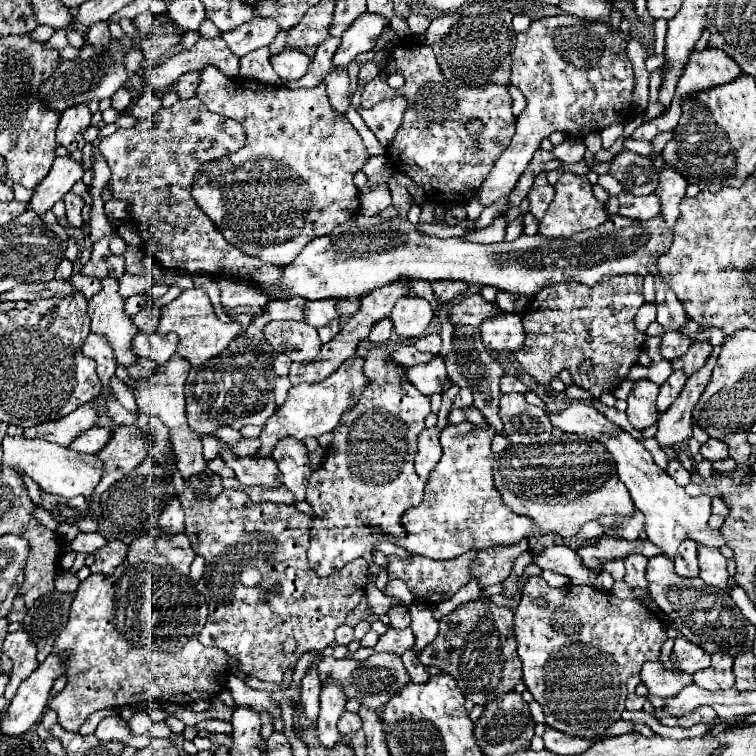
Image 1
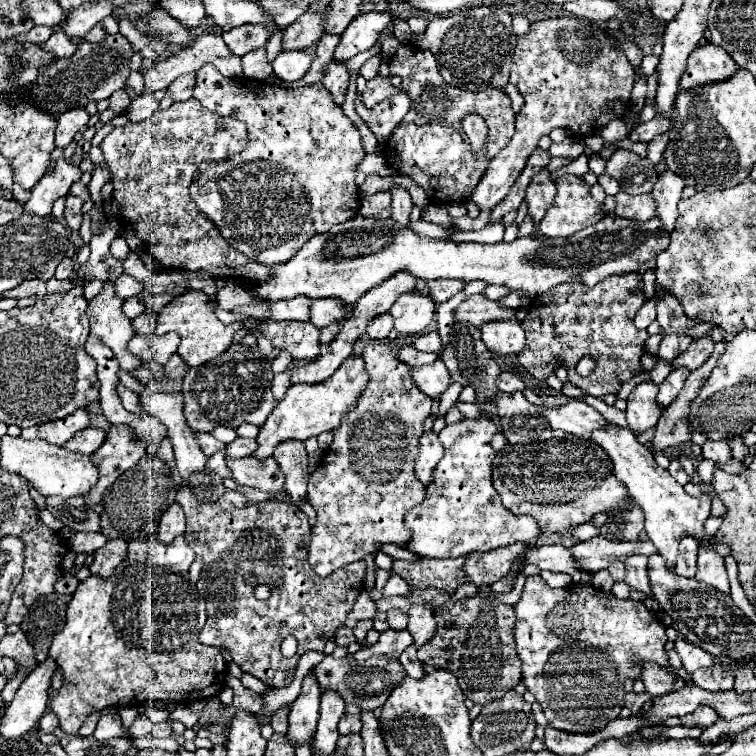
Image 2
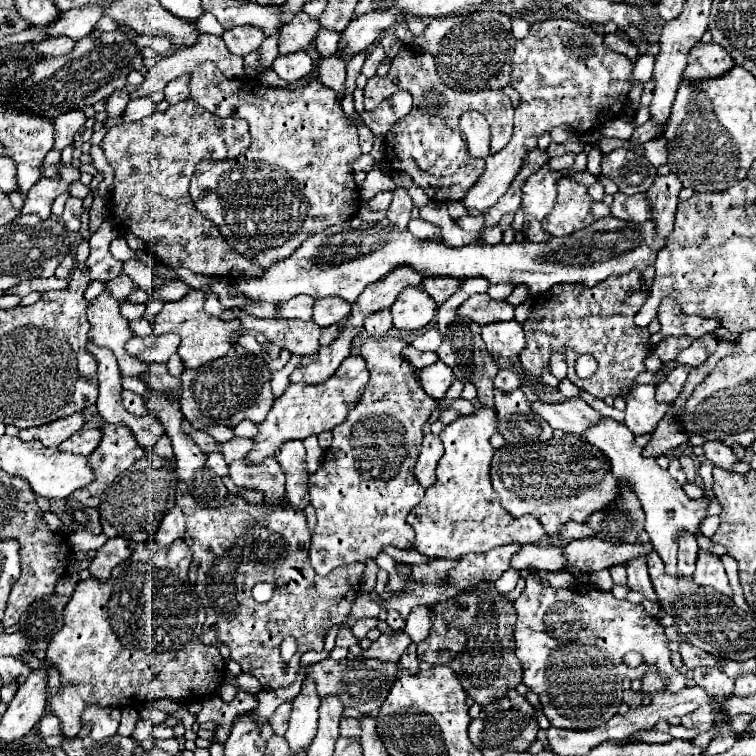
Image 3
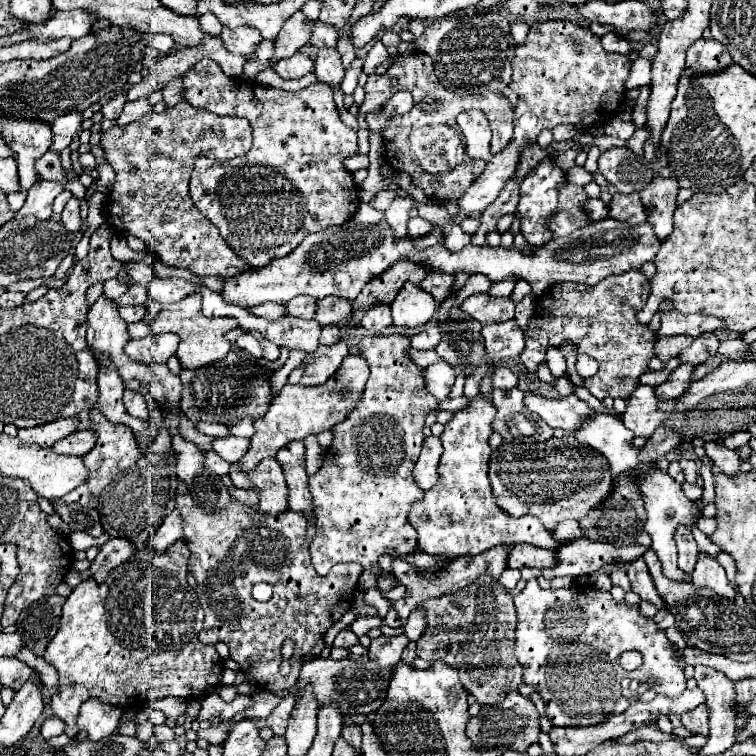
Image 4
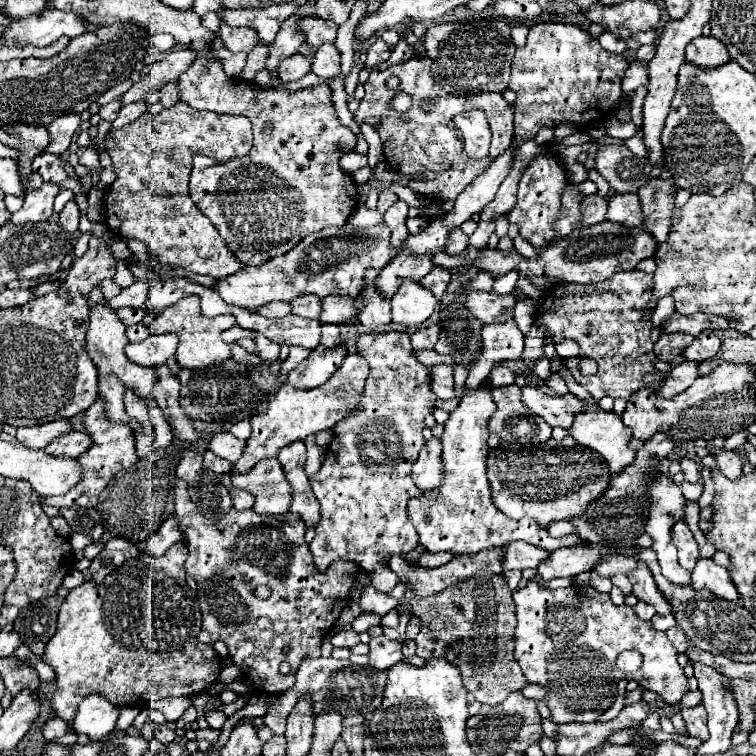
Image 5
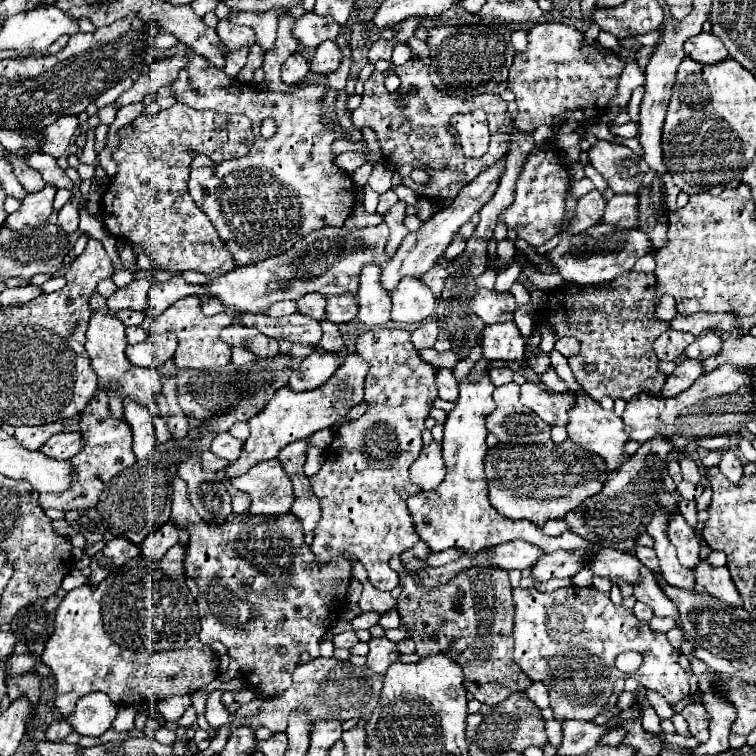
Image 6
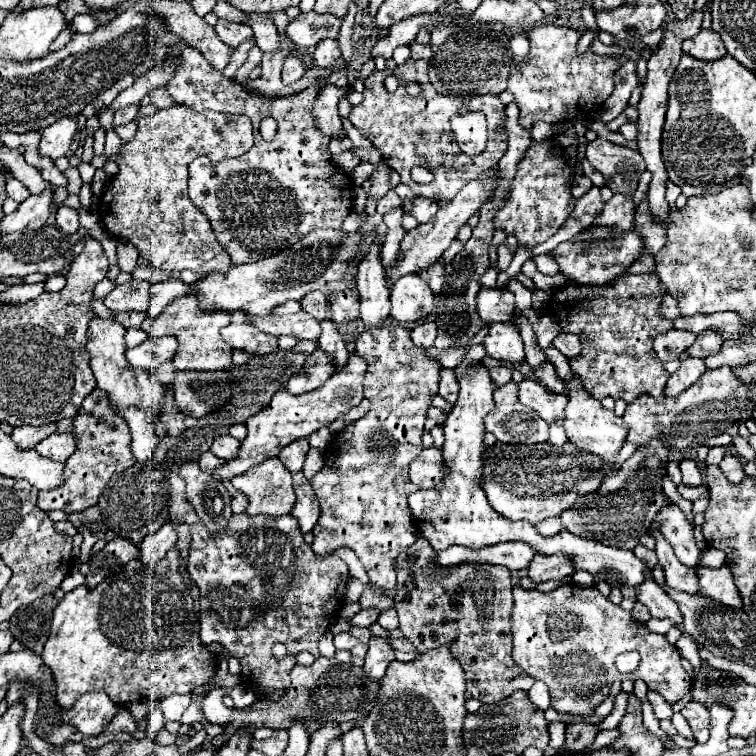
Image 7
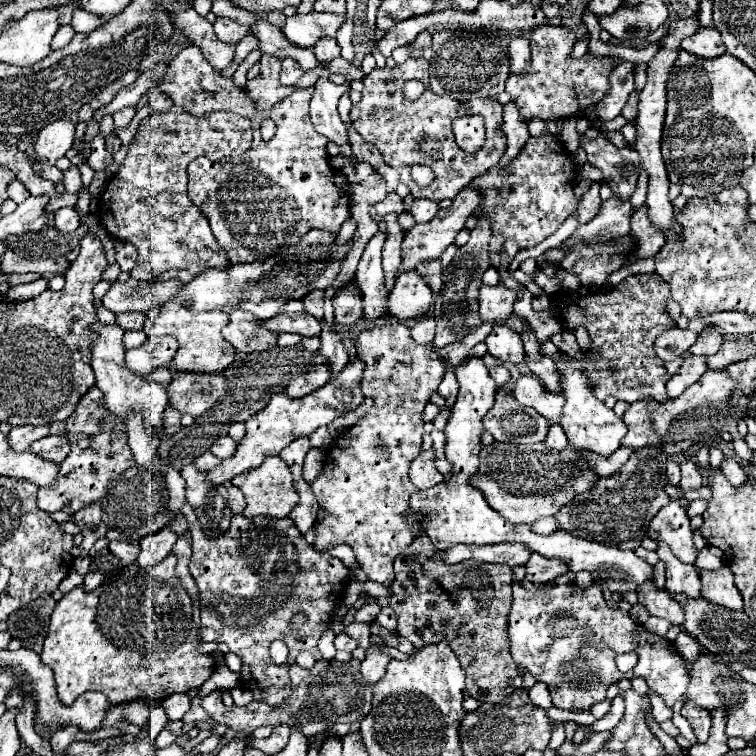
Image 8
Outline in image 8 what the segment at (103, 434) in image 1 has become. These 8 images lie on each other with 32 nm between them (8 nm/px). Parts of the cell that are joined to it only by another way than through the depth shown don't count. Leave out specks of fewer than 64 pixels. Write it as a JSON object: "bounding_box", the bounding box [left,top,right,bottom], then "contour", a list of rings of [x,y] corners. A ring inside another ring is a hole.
{"bounding_box":[30,436,70,462],"contour":[[[46,436],[44,440],[38,440],[30,448],[38,456],[44,456],[52,462],[62,462],[70,454],[70,440],[66,436]]]}

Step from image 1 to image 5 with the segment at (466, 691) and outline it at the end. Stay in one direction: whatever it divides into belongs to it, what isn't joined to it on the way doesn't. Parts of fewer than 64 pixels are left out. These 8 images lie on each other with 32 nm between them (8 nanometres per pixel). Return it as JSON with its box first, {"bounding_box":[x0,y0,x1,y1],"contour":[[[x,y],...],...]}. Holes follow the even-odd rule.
{"bounding_box":[402,576,526,706],"contour":[[[502,576],[480,580],[480,584],[468,580],[468,584],[458,584],[456,588],[420,600],[416,600],[412,588],[408,588],[402,602],[410,602],[410,614],[416,614],[422,620],[422,630],[416,638],[416,654],[424,660],[444,658],[462,668],[462,682],[478,702],[496,706],[510,692],[520,690],[526,684],[524,674],[514,660],[516,612],[512,590]]]}

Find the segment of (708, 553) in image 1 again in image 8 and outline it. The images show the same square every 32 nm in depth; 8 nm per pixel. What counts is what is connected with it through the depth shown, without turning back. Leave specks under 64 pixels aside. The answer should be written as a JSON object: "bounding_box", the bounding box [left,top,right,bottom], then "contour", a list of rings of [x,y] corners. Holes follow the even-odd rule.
{"bounding_box":[700,566,742,610],"contour":[[[728,566],[720,570],[700,570],[702,596],[730,610],[742,610],[742,596],[734,588],[734,576]]]}

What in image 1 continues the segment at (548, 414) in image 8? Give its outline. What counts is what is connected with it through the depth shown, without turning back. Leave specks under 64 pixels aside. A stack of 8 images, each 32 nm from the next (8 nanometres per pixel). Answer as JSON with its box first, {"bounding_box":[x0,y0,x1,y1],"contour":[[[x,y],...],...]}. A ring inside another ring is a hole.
{"bounding_box":[550,402,620,438],"contour":[[[572,402],[564,412],[550,414],[552,426],[570,432],[570,434],[586,434],[588,438],[596,436],[618,436],[620,426],[608,420],[604,414],[600,414],[596,408],[592,408],[586,402]]]}

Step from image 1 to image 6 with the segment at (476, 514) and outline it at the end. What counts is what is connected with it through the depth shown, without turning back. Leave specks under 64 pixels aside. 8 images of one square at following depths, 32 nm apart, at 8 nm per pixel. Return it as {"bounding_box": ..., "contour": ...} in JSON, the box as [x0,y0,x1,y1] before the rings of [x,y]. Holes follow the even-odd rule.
{"bounding_box":[408,376,640,584],"contour":[[[482,376],[478,382],[468,382],[464,380],[460,384],[460,396],[456,402],[456,408],[448,414],[448,420],[444,422],[444,438],[442,438],[442,458],[446,464],[446,478],[444,482],[430,490],[430,492],[420,492],[412,498],[408,498],[408,510],[414,520],[414,528],[420,536],[422,542],[432,552],[442,552],[448,548],[460,548],[466,552],[478,552],[490,546],[498,546],[510,540],[524,540],[530,542],[538,548],[542,548],[546,554],[556,552],[556,550],[582,550],[582,552],[592,552],[592,560],[588,560],[588,568],[596,576],[604,578],[618,578],[622,576],[630,584],[638,580],[638,570],[640,570],[640,560],[636,560],[634,554],[630,552],[620,552],[604,546],[596,546],[574,532],[564,532],[558,538],[546,536],[534,522],[530,520],[510,520],[502,516],[488,500],[488,482],[484,474],[484,458],[488,452],[486,446],[486,416],[490,416],[496,408],[492,400],[492,390],[494,384],[490,382],[488,376]]]}

